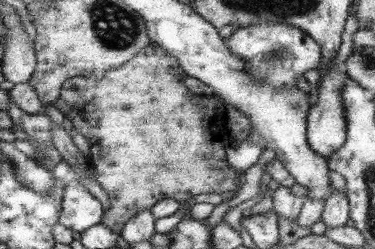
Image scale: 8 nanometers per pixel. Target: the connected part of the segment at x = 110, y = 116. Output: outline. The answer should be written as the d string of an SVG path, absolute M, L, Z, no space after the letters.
M151 41L150 45L143 50L142 53L136 54L130 61L124 63L121 68L115 68L108 71L102 79L92 79L92 77L74 77L68 79L63 84L63 88L59 98L53 101L51 105L57 107L65 117L69 117L75 127L82 135L84 135L90 145L90 154L88 160L90 165L95 169L95 179L103 187L109 197L109 203L105 206L104 218L101 224L105 227L118 232L124 229L125 224L129 222L134 215L142 212L145 209L152 209L152 207L166 197L174 197L178 203L183 205L192 199L194 195L202 195L202 193L230 193L236 189L236 182L244 178L244 171L236 171L232 169L226 161L226 148L234 141L228 135L226 127L224 127L224 111L226 106L218 107L218 102L213 96L205 96L204 94L194 94L184 85L185 73L173 55L170 55L165 49L160 47L157 43Z

